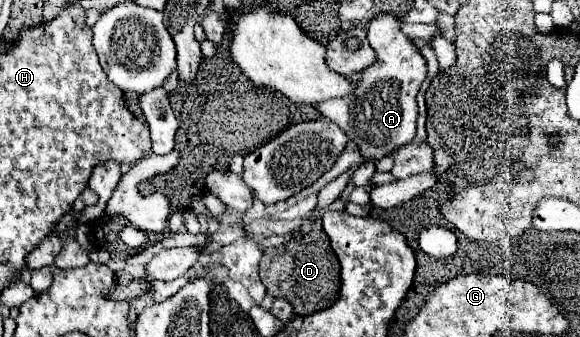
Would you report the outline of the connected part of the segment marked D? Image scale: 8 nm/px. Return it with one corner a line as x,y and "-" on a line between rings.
316,219
312,231
302,239
264,251
260,259
260,279
272,297
288,299
298,315
312,315
336,303
340,293
340,263
322,229
322,221

